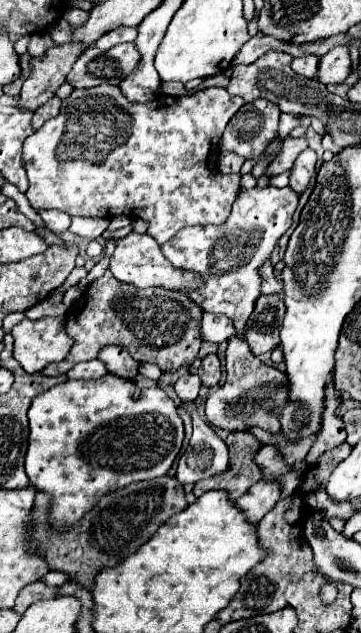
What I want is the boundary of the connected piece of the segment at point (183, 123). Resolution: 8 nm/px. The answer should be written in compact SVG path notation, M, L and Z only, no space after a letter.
M102 84L90 90L74 90L66 100L62 100L62 108L60 114L50 118L40 130L36 130L34 134L30 134L24 140L24 164L26 164L26 172L28 172L28 180L30 180L30 188L26 192L26 198L30 200L30 206L34 210L48 210L48 208L56 208L62 210L70 216L92 216L92 218L114 218L114 216L130 216L130 218L142 218L150 222L148 234L158 242L164 244L168 242L168 238L172 238L172 234L176 234L176 230L182 230L184 226L206 226L206 224L220 224L228 220L228 214L232 210L232 202L238 196L238 182L240 182L240 174L234 176L222 176L218 172L218 142L222 138L222 132L226 128L226 124L230 122L230 118L240 110L240 106L244 104L244 100L240 96L232 96L228 94L224 88L206 88L206 90L198 90L194 96L158 96L152 102L128 102L128 98L124 98L124 94L120 94L118 86L110 86L110 84Z

